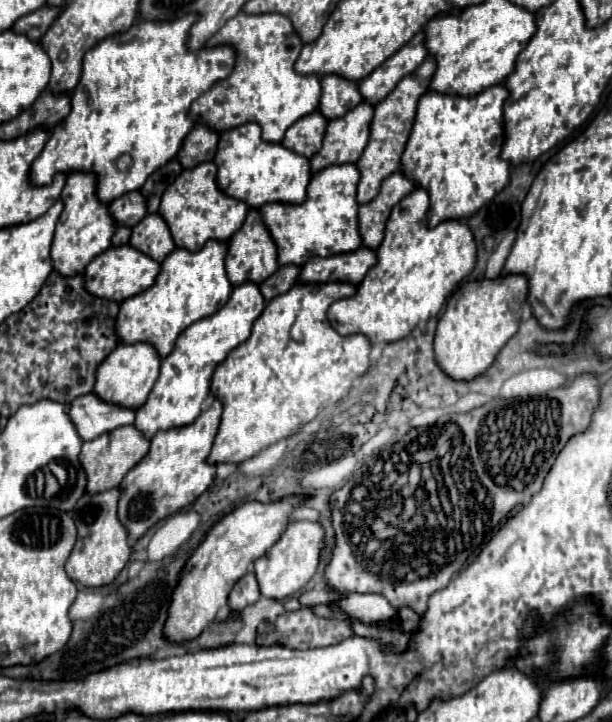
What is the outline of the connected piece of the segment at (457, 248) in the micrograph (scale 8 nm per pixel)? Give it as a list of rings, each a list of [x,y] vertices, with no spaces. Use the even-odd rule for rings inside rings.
[[[416,188],[412,194],[408,194],[392,208],[390,220],[386,222],[384,240],[376,250],[376,264],[358,284],[354,296],[346,300],[336,300],[328,308],[328,322],[340,336],[364,334],[372,344],[380,342],[390,344],[402,340],[420,322],[434,318],[444,306],[444,302],[450,298],[454,288],[462,282],[462,278],[466,278],[472,272],[476,262],[476,242],[470,228],[456,220],[448,220],[430,230],[426,222],[426,212],[428,212],[428,192],[424,188]]]

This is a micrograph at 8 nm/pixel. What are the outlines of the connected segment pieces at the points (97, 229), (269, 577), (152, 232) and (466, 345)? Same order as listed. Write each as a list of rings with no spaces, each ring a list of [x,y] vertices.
[[[80,172],[70,174],[66,178],[66,186],[60,198],[64,202],[64,210],[56,224],[50,258],[52,258],[54,272],[58,272],[60,276],[74,276],[74,274],[82,274],[84,268],[98,254],[110,248],[110,238],[116,226],[108,212],[108,206],[96,198],[96,176],[94,174],[80,174]]]
[[[310,520],[292,522],[284,530],[282,538],[262,558],[254,562],[254,574],[258,578],[262,596],[282,600],[304,588],[306,582],[316,574],[316,568],[320,564],[320,554],[324,550],[324,540],[326,534],[320,522],[310,522]]]
[[[146,214],[136,226],[132,226],[128,244],[156,262],[162,262],[174,250],[170,230],[158,214]]]
[[[506,274],[498,278],[480,278],[466,282],[462,288],[458,288],[452,298],[448,300],[446,312],[442,314],[438,328],[436,328],[436,340],[434,350],[438,356],[438,364],[442,364],[442,370],[452,376],[454,380],[472,380],[488,370],[488,366],[494,362],[500,348],[508,342],[508,338],[518,330],[520,314],[524,300],[528,298],[528,278],[524,274]]]

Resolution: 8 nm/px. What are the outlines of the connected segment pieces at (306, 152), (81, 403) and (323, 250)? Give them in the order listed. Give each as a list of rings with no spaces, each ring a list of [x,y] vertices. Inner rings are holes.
[[[312,112],[298,122],[294,122],[282,140],[284,148],[298,152],[300,156],[312,158],[322,148],[322,138],[326,130],[326,118],[320,112]]]
[[[96,394],[78,396],[70,402],[70,418],[82,440],[94,440],[104,432],[134,422],[134,410],[102,402]]]
[[[354,164],[328,166],[316,172],[308,184],[308,196],[300,206],[288,204],[264,204],[258,208],[262,222],[266,224],[276,248],[278,264],[302,266],[314,256],[334,256],[342,252],[354,252],[362,246],[358,234],[358,168]]]

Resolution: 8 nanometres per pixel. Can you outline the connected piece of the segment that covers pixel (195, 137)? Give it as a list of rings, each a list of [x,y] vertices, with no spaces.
[[[196,124],[184,138],[176,158],[180,160],[182,168],[188,170],[202,162],[212,162],[212,156],[216,154],[216,146],[218,146],[218,134],[202,124]]]

